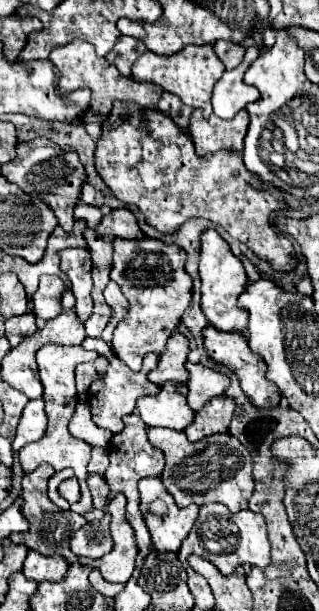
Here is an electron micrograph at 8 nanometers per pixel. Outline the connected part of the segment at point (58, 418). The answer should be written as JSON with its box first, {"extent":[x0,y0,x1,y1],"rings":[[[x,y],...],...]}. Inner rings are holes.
{"extent":[20,344,98,486],"rings":[[[46,344],[42,350],[36,354],[38,370],[40,370],[40,380],[44,386],[44,402],[46,402],[46,414],[48,414],[48,430],[44,438],[38,442],[32,442],[30,446],[24,446],[20,450],[20,462],[24,472],[34,472],[40,464],[50,464],[54,470],[62,468],[72,468],[80,486],[84,486],[86,476],[88,476],[88,460],[90,460],[90,444],[84,440],[72,436],[68,432],[68,422],[74,416],[76,408],[76,386],[74,386],[74,368],[80,362],[94,362],[98,358],[96,352],[88,352],[82,346],[54,346]]]}

